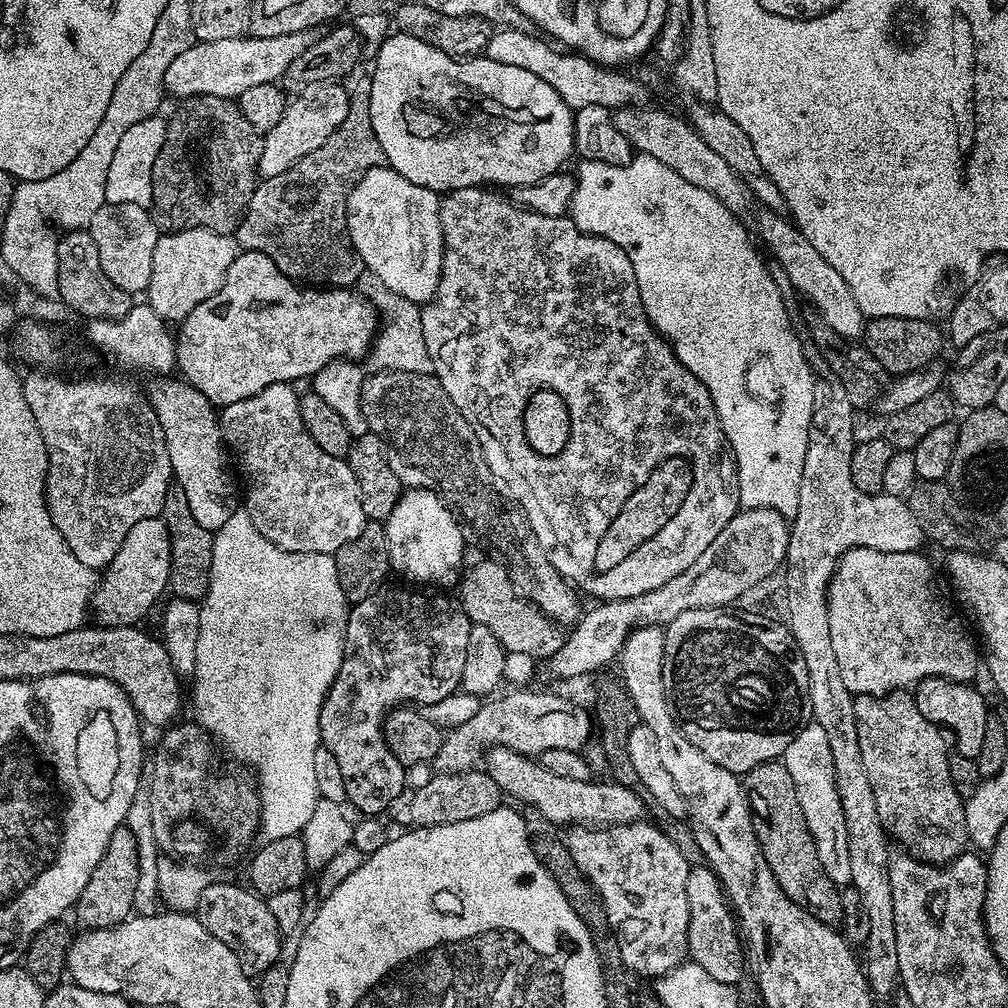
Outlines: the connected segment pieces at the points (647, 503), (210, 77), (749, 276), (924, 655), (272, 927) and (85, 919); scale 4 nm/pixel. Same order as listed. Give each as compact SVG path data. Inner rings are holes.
M672 456L666 462L662 462L656 468L656 471L650 474L650 478L622 506L622 510L610 522L602 542L598 542L598 554L596 555L596 568L600 572L608 571L612 566L618 565L618 562L625 561L642 542L654 538L666 522L676 513L676 505L684 499L686 494L690 494L692 485L692 465L685 457Z
M311 28L298 34L282 34L282 38L258 38L245 35L239 40L196 42L174 62L164 75L164 91L171 96L208 96L207 98L239 98L250 86L277 83L286 66L302 54L322 35L320 28Z
M643 154L633 155L628 164L607 164L597 160L584 160L580 169L575 169L576 189L570 207L572 221L583 232L591 236L601 236L626 250L630 262L634 266L634 278L638 282L638 294L642 298L642 306L646 310L648 320L656 327L657 332L672 345L678 362L694 374L710 390L710 398L716 407L720 419L720 431L728 440L731 457L734 461L734 475L740 491L740 508L773 508L785 518L791 517L798 506L798 490L802 478L802 466L806 462L806 446L808 445L808 431L814 410L814 390L818 379L817 373L812 373L808 365L808 356L792 329L793 317L786 310L782 294L778 286L774 286L774 278L769 265L764 265L765 257L756 253L757 245L747 228L740 223L733 212L726 210L718 198L714 198L706 190L686 182L686 178L677 176L670 166L658 162L658 158Z
M852 548L845 552L836 565L832 579L828 582L828 609L830 610L830 643L834 646L834 654L838 657L838 671L842 673L842 683L846 690L852 692L853 697L857 696L884 696L887 692L897 690L912 690L916 685L922 683L926 678L941 676L954 682L963 684L975 681L976 671L981 671L982 656L976 653L976 644L972 641L970 633L964 629L958 613L952 609L953 601L944 597L940 584L936 581L936 572L932 564L923 556L923 551L914 552L883 552L882 550L870 550L869 548Z
M210 882L206 890L202 890L202 898L198 898L194 915L206 930L210 930L210 934L214 934L214 938L218 938L218 942L226 942L226 946L234 950L245 974L256 978L281 959L282 933L278 922L274 922L274 914L270 914L267 899L241 884Z
M128 826L114 830L110 842L106 846L106 854L102 862L90 874L90 882L82 890L74 905L76 920L84 930L93 928L113 928L133 915L132 903L136 900L136 887L140 884L140 844Z

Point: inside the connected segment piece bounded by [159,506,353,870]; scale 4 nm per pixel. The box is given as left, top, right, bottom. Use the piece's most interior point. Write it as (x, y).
(265, 644)

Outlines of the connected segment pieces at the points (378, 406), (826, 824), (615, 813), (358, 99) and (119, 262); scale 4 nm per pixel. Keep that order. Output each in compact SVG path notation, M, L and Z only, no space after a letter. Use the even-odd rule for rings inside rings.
M372 372L365 379L360 391L360 405L371 435L379 436L388 446L404 444L400 452L408 460L416 456L417 470L433 480L431 483L444 497L444 503L452 509L456 519L460 521L465 545L472 547L473 544L480 554L487 554L499 560L508 569L508 577L512 579L516 591L529 604L535 604L549 620L561 626L575 625L582 615L580 600L576 597L577 589L565 580L562 574L558 574L554 566L550 566L550 558L546 558L538 538L528 524L525 509L517 503L512 493L501 484L500 480L494 478L490 466L486 466L486 454L482 454L478 434L474 434L470 422L462 418L458 406L450 402L450 394L442 390L440 379L435 374L417 372Z
M814 722L806 725L794 742L786 746L782 759L786 770L790 770L798 803L802 805L802 818L806 818L806 826L810 826L814 846L818 846L818 862L822 862L822 870L826 870L837 886L847 885L850 881L850 846L846 838L846 818L838 796L838 782L834 776L834 757L830 755L826 730Z
M489 748L486 752L486 771L499 786L505 797L513 796L515 803L529 804L540 816L545 816L552 824L567 826L611 826L614 824L635 824L643 821L646 806L640 801L641 793L635 788L627 788L615 782L574 782L574 778L562 778L554 774L539 759L524 756L509 748Z
M357 71L346 84L348 113L342 121L342 126L338 126L338 130L334 130L334 134L330 134L330 138L326 138L326 142L322 142L318 150L306 154L306 158L294 162L294 166L290 166L282 174L261 179L234 233L241 249L266 254L270 262L274 262L274 266L282 270L282 274L286 274L291 280L307 282L312 286L347 288L355 285L355 280L366 272L364 263L347 234L348 199L356 183L370 170L381 167L385 158L378 142L378 134L374 134L374 122L370 122L372 77L367 71L359 72Z
M105 202L90 218L87 229L90 238L94 238L94 246L98 250L98 259L102 262L102 270L118 290L126 290L133 294L147 293L150 286L150 269L154 267L154 246L162 234L161 229L152 221L152 213L142 206L126 206L125 204L109 204Z

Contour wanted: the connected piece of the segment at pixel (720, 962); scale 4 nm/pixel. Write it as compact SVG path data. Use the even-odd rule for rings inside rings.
M707 866L698 867L689 867L686 878L686 902L690 906L688 954L691 963L702 966L706 974L718 978L718 982L735 986L746 975L746 952L742 947L738 921L716 873Z

